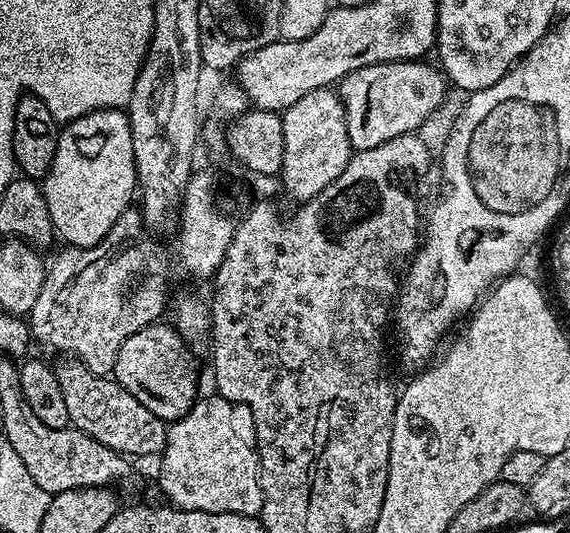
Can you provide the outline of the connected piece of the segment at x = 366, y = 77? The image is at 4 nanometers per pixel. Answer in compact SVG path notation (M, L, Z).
M395 60L391 64L374 64L353 70L339 81L337 91L339 99L343 101L349 142L355 152L381 146L381 142L389 142L389 138L418 133L419 127L442 106L443 99L447 96L447 88L449 89L449 81L434 63L433 65L423 63L427 62Z

